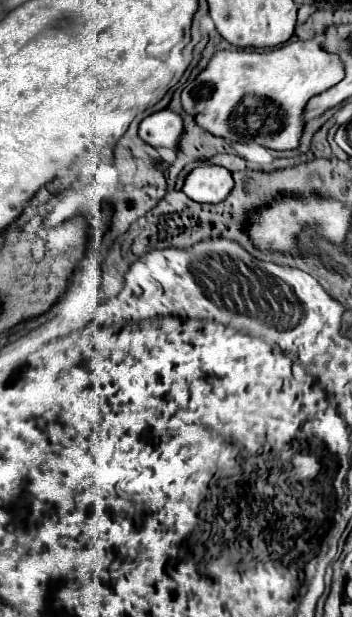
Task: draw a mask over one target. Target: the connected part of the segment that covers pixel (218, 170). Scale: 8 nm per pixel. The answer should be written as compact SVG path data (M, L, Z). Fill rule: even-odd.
M218 165L196 167L184 181L182 191L200 203L218 203L234 187L232 175L228 169Z

